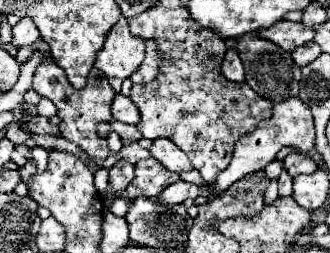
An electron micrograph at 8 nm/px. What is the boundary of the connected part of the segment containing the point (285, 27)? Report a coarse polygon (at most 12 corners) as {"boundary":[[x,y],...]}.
{"boundary":[[278,21],[262,39],[284,51],[314,39],[314,29],[302,23]]}

